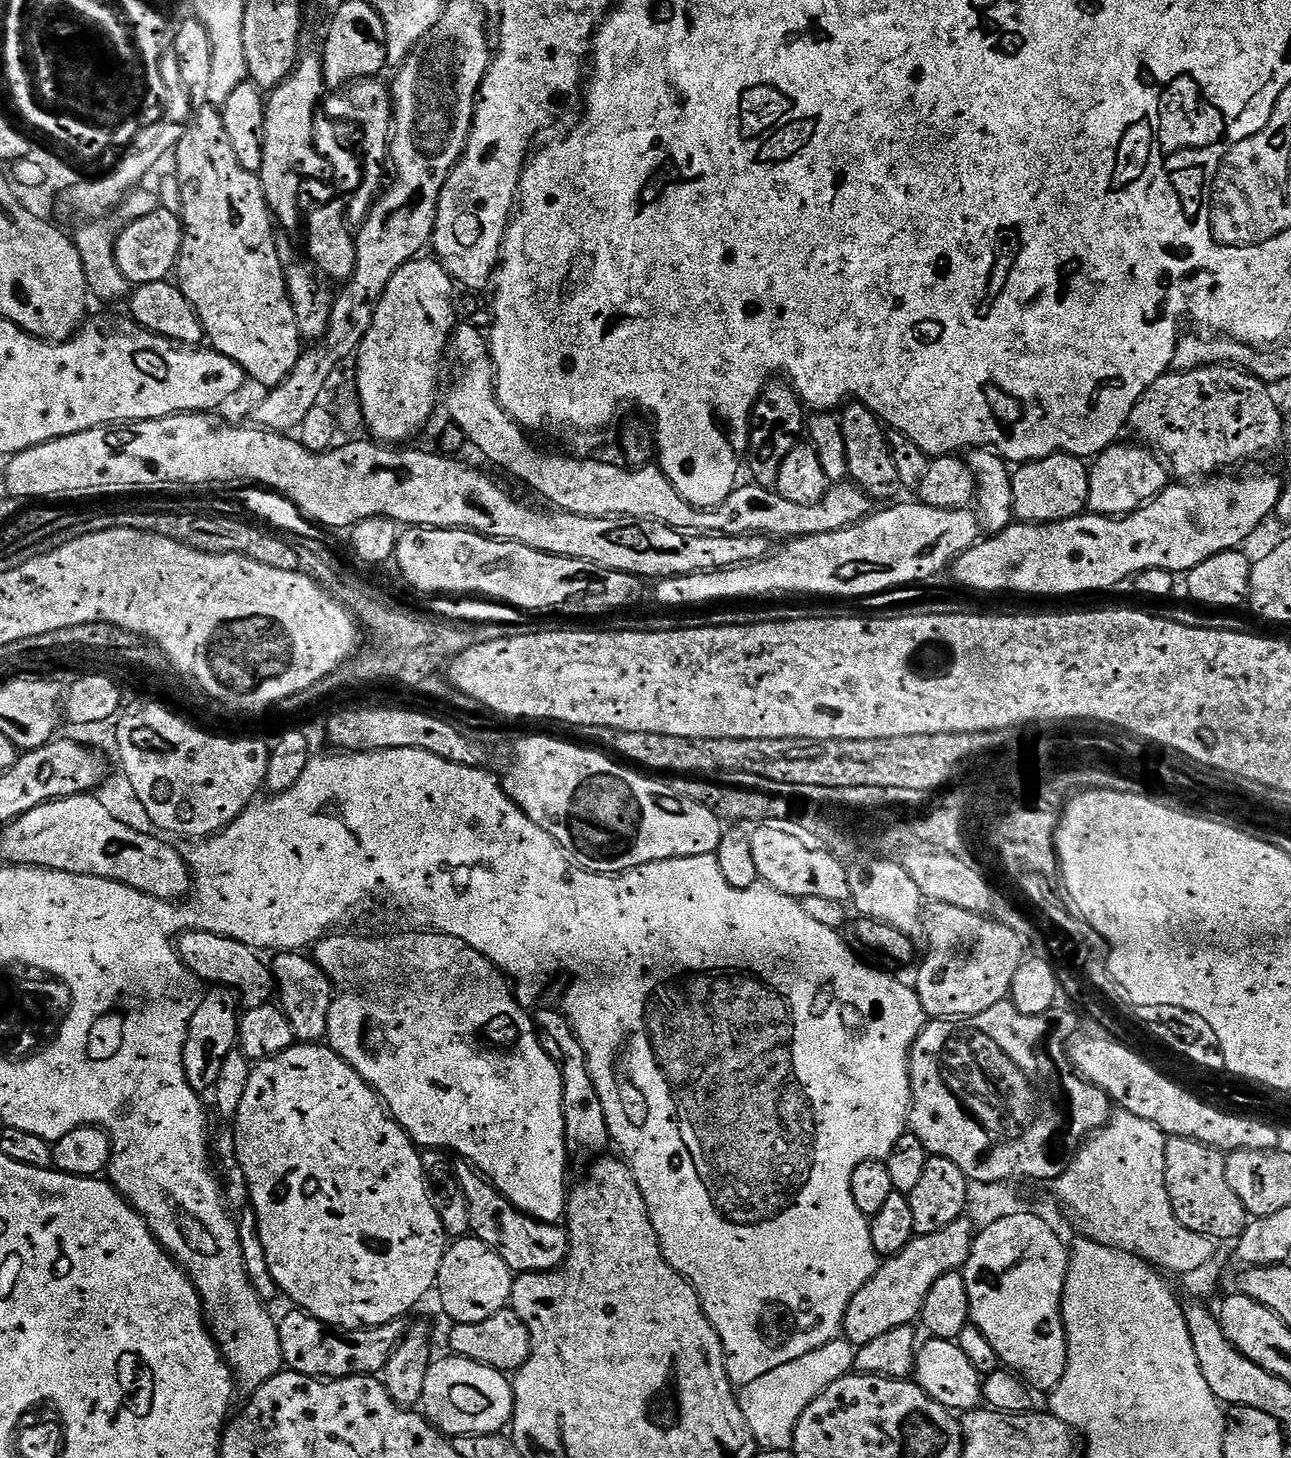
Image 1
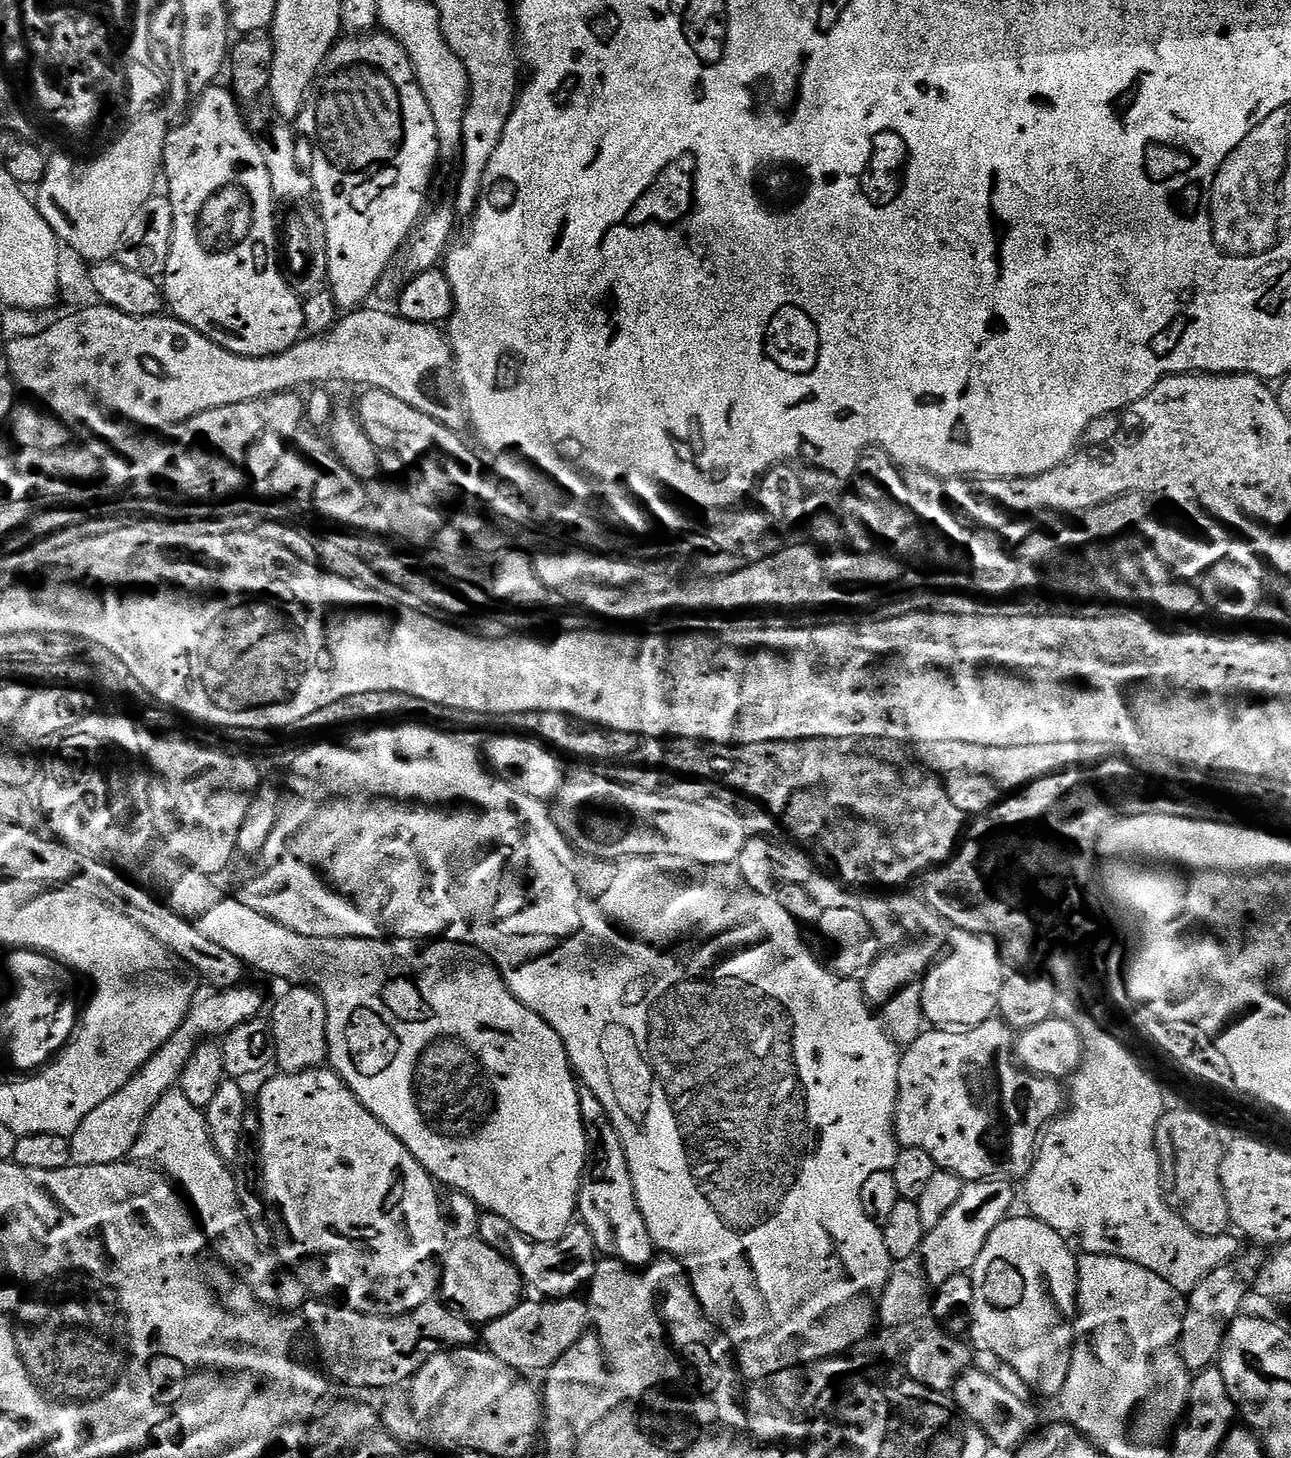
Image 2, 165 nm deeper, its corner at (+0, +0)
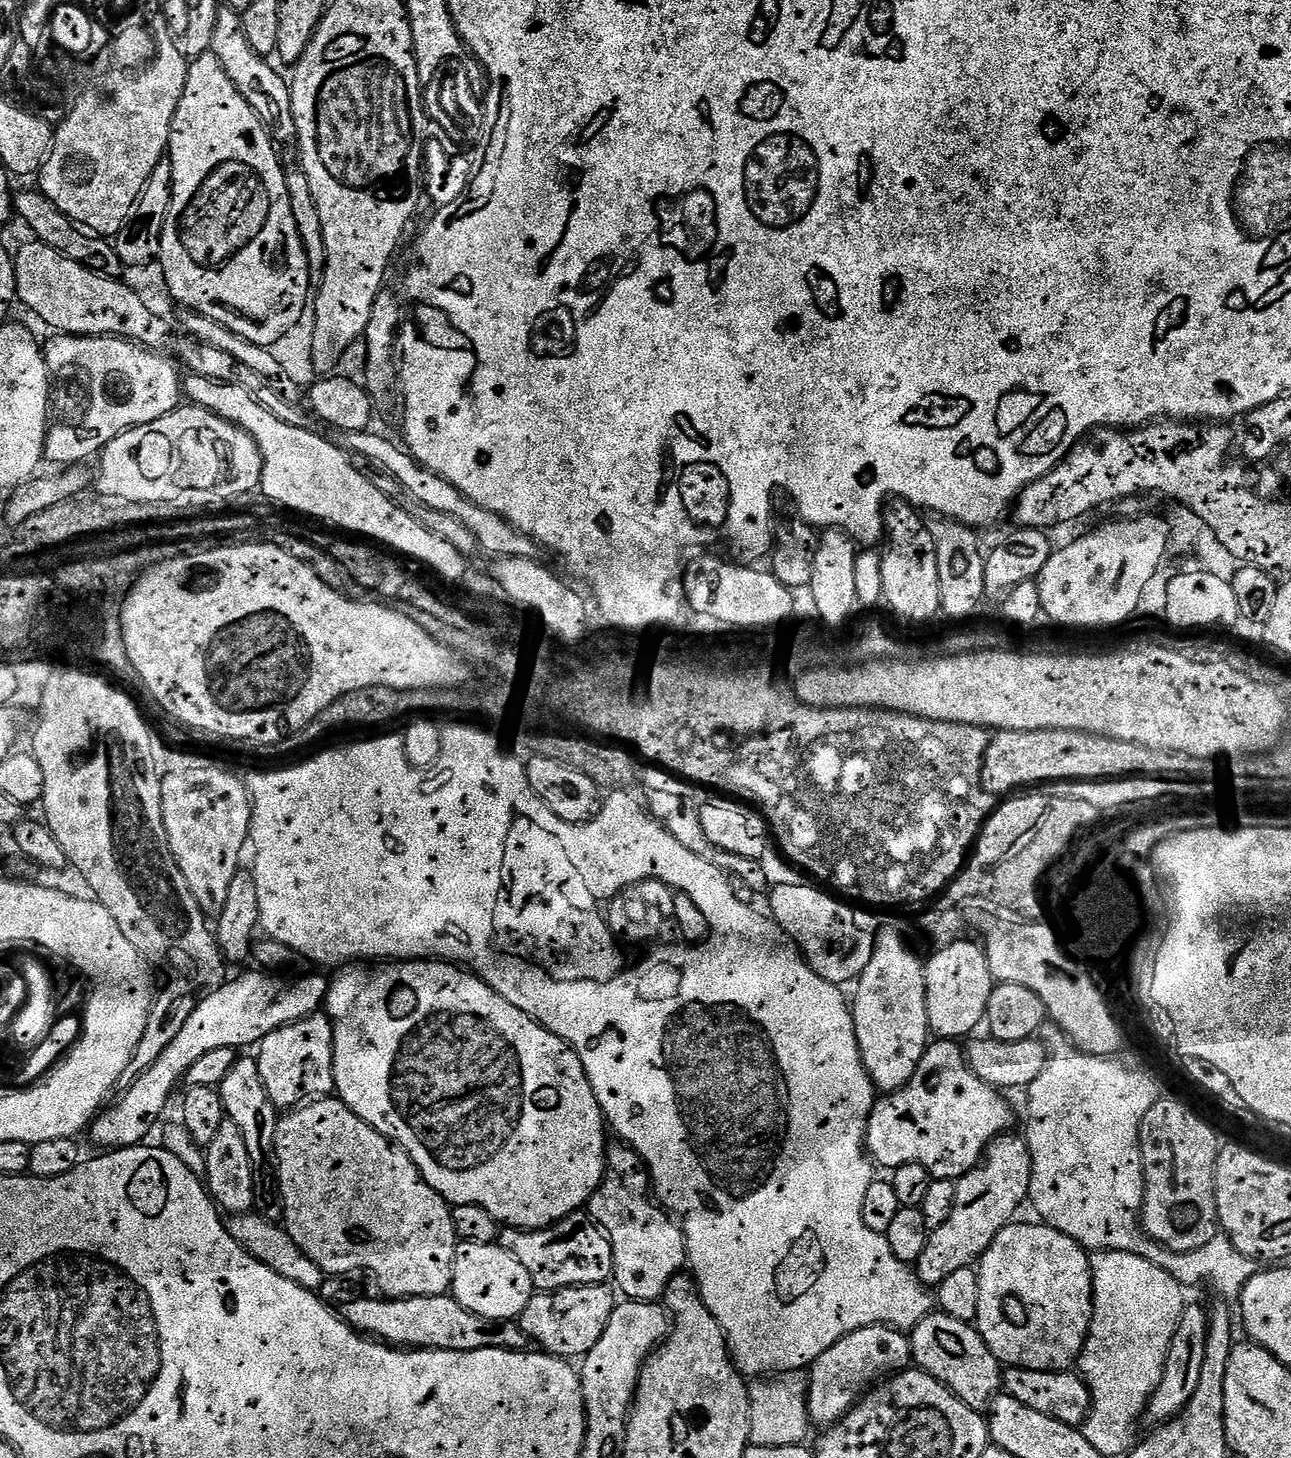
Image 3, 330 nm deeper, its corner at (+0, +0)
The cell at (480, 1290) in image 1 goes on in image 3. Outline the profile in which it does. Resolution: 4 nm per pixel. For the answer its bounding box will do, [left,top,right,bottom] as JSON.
[450,1243,534,1320]

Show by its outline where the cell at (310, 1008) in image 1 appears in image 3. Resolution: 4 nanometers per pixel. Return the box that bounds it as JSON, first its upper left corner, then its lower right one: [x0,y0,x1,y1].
[254,1014,335,1110]

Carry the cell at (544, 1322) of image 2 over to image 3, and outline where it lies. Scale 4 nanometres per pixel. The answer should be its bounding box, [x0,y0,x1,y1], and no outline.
[518,1284,618,1358]

